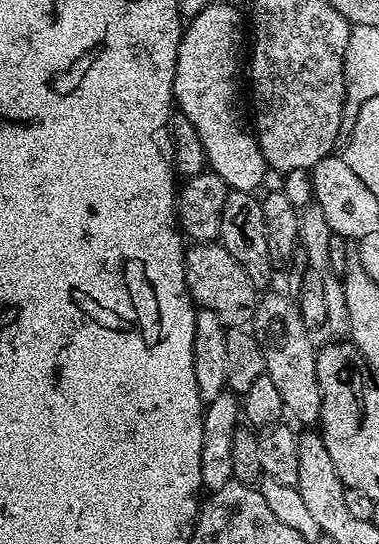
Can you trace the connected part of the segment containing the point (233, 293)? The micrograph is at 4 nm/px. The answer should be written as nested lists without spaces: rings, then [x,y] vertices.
[[[194,243],[186,249],[186,286],[188,287],[190,298],[192,298],[194,301],[195,306],[212,311],[215,315],[217,315],[218,318],[220,318],[220,320],[222,320],[223,325],[227,327],[246,327],[251,324],[253,313],[256,311],[256,307],[260,298],[259,290],[254,289],[252,281],[245,273],[245,267],[243,267],[241,263],[237,262],[236,259],[234,259],[232,255],[225,250],[223,245],[219,243]]]

